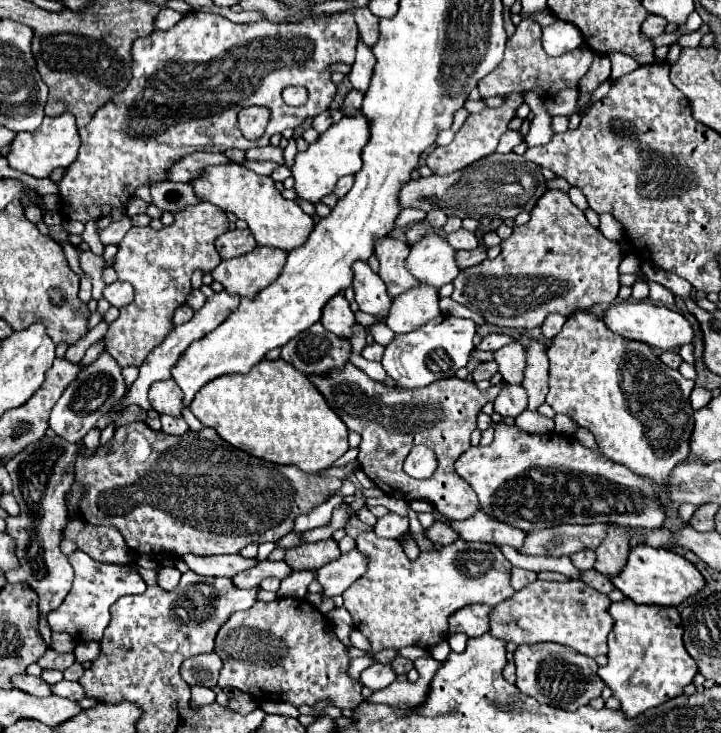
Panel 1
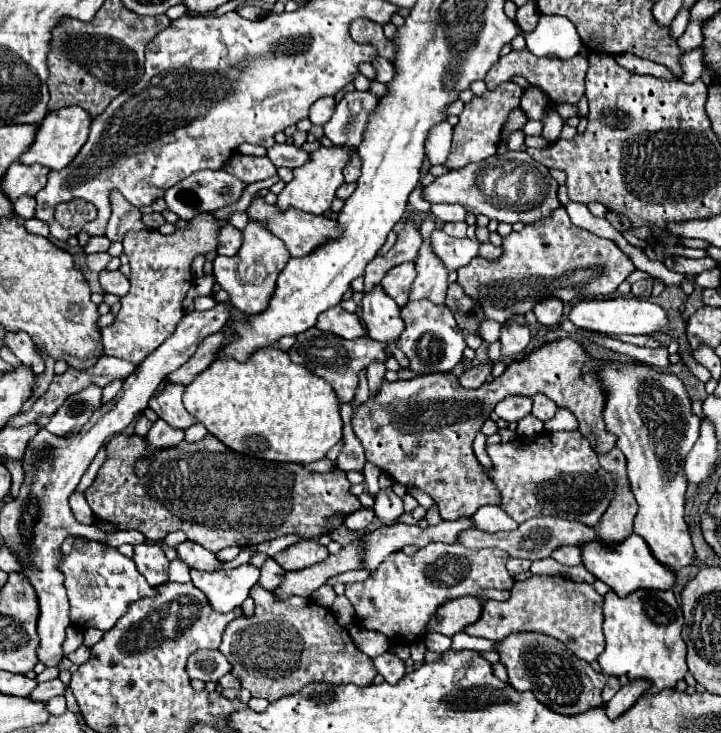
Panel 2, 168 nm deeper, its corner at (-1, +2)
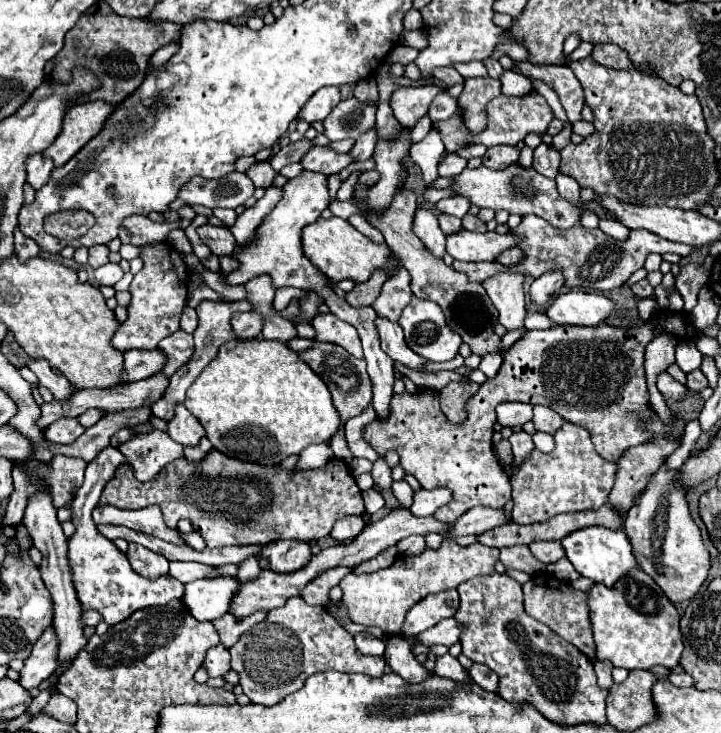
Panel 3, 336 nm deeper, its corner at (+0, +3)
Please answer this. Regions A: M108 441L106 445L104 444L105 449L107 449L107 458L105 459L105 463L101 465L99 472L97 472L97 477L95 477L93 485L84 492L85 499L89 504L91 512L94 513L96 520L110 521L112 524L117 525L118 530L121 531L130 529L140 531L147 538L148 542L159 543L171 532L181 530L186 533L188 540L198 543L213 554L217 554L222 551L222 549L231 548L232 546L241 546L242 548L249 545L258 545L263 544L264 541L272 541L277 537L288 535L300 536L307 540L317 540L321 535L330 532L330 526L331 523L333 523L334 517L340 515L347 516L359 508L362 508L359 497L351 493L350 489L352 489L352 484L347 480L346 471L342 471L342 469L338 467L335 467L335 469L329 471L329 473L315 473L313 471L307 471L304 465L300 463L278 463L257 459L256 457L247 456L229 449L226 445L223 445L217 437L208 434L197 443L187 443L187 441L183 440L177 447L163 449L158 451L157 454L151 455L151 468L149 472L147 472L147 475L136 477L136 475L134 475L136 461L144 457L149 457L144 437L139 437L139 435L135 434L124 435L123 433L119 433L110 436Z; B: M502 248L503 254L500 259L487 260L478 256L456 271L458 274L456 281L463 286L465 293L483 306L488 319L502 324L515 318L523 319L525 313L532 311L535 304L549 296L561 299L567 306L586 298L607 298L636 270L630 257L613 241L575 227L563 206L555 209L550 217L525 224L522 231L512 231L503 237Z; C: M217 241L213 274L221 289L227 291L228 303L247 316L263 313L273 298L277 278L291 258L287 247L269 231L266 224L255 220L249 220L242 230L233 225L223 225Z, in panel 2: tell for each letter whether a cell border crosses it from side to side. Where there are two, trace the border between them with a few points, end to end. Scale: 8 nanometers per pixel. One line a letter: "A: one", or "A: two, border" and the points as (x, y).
A: one
B: one
C: two, border (242, 230), (242, 240), (236, 253), (230, 256), (217, 254)

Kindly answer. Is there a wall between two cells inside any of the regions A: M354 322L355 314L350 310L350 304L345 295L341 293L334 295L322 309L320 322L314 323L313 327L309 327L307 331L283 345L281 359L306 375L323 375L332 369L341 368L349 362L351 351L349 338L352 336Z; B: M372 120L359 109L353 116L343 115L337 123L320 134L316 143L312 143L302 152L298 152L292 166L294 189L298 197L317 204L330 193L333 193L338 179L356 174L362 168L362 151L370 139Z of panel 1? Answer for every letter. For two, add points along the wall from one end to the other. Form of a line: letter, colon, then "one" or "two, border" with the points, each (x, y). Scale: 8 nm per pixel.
A: two, border (321, 321), (321, 324), (327, 330), (348, 339)
B: one

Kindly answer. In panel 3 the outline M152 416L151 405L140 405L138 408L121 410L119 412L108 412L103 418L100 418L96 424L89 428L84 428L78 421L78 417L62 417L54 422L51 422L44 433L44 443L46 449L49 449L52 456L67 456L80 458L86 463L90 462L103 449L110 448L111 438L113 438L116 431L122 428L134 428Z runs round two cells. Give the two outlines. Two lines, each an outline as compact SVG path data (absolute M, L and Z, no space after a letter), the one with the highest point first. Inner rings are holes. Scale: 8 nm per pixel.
M140 405L138 408L108 412L96 424L90 426L72 444L58 445L44 439L46 449L52 456L80 458L90 462L103 449L110 448L111 438L122 428L134 428L152 416L151 405Z
M62 417L51 422L43 433L44 439L51 440L51 443L64 445L74 443L85 430L87 429L80 424L78 417Z

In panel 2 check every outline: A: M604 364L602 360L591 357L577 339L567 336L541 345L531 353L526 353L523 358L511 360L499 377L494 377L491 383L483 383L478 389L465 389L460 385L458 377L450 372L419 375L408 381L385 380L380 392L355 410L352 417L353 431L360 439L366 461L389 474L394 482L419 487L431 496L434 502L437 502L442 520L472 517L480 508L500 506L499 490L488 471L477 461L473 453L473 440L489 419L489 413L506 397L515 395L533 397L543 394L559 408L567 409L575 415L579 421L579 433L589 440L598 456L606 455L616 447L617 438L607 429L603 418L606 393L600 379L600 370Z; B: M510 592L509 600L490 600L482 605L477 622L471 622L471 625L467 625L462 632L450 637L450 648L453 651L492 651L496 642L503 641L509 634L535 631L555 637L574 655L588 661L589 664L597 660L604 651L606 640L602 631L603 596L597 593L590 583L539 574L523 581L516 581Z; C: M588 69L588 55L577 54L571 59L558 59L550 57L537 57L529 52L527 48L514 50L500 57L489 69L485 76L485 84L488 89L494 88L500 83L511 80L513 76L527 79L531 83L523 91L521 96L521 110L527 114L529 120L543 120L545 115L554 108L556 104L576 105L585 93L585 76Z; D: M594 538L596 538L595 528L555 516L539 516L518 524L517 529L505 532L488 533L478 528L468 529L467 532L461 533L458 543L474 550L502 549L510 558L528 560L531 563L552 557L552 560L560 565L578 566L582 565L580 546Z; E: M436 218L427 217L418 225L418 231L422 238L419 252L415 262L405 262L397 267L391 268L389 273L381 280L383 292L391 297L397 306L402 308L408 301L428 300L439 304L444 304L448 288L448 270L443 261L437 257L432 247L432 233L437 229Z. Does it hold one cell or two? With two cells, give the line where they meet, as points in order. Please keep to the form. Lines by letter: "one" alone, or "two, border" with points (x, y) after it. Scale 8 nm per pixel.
A: one
B: two, border (461, 632), (478, 637), (495, 642)
C: two, border (531, 85), (538, 86), (554, 105)
D: two, border (579, 546), (558, 546), (550, 556)
E: two, border (414, 262), (415, 276), (410, 284), (409, 300)

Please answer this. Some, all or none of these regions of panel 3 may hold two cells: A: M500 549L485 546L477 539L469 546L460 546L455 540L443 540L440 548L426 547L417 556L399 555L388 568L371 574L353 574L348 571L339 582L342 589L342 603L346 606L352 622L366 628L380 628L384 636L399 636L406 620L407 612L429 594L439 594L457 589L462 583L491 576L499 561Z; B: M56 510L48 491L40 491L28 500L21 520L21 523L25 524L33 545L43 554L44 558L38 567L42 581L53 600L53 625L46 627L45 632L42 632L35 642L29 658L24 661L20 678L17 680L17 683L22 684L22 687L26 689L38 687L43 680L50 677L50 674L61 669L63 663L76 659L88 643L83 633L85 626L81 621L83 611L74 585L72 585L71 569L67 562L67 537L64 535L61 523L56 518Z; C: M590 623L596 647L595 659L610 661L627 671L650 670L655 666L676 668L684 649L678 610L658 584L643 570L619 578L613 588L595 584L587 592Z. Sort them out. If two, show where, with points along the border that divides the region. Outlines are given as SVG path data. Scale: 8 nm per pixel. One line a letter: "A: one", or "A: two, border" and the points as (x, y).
A: one
B: two, border (53, 624), (58, 640), (58, 664), (56, 666), (58, 669)
C: one

